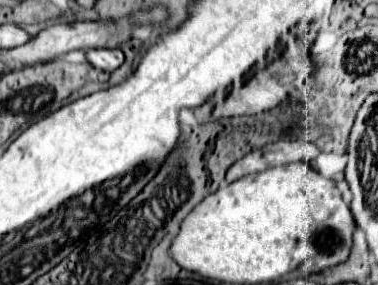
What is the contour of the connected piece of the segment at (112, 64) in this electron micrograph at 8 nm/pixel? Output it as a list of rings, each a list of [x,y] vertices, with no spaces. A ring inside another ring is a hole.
[[[90,49],[86,59],[102,71],[116,71],[124,63],[124,53],[120,49]]]

